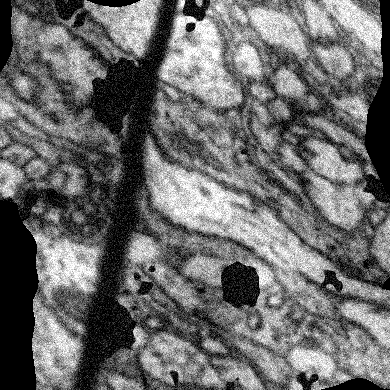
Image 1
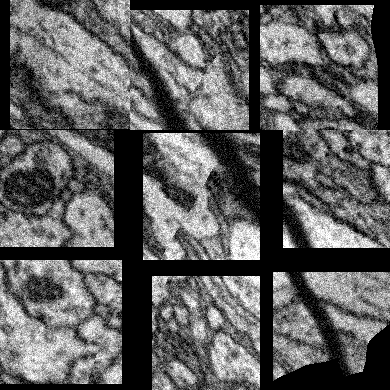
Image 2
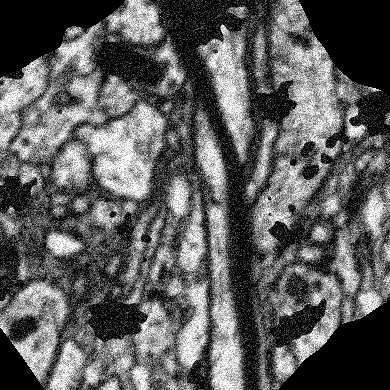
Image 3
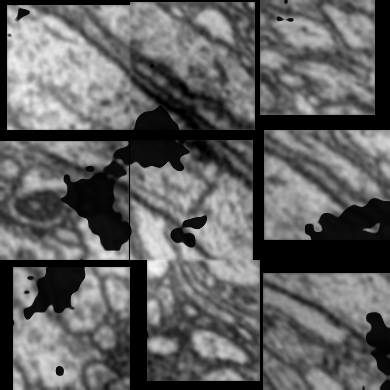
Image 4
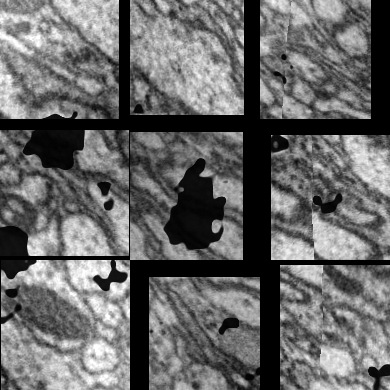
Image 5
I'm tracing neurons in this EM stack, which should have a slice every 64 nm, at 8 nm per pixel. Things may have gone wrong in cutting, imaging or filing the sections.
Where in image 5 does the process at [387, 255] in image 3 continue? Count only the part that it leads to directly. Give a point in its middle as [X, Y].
[352, 40]

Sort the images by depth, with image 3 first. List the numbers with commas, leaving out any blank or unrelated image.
3, 4, 2, 1, 5

